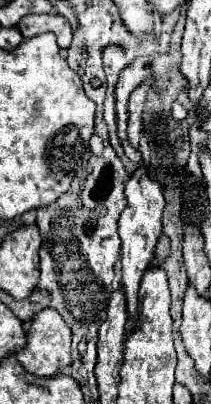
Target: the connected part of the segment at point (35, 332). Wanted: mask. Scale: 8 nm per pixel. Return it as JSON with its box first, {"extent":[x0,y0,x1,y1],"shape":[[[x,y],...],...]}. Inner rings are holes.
{"extent":[16,309,72,377],"shape":[[[42,309],[30,321],[30,329],[26,333],[26,345],[24,349],[16,351],[16,359],[24,365],[24,369],[28,369],[28,373],[48,377],[70,365],[70,341],[72,333],[68,325],[64,325],[60,313],[56,313],[56,309]]]}

